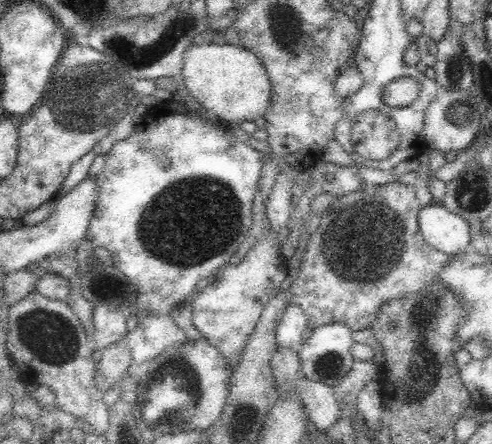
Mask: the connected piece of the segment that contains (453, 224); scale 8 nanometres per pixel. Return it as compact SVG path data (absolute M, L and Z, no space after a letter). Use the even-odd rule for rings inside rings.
M434 201L419 213L419 228L429 245L447 255L466 251L471 241L467 221Z

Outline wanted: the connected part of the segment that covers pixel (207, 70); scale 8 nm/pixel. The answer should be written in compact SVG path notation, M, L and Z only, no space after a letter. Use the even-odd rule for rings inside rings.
M191 43L183 54L183 82L187 91L204 107L224 121L239 123L264 117L271 82L262 61L249 50L233 44Z

